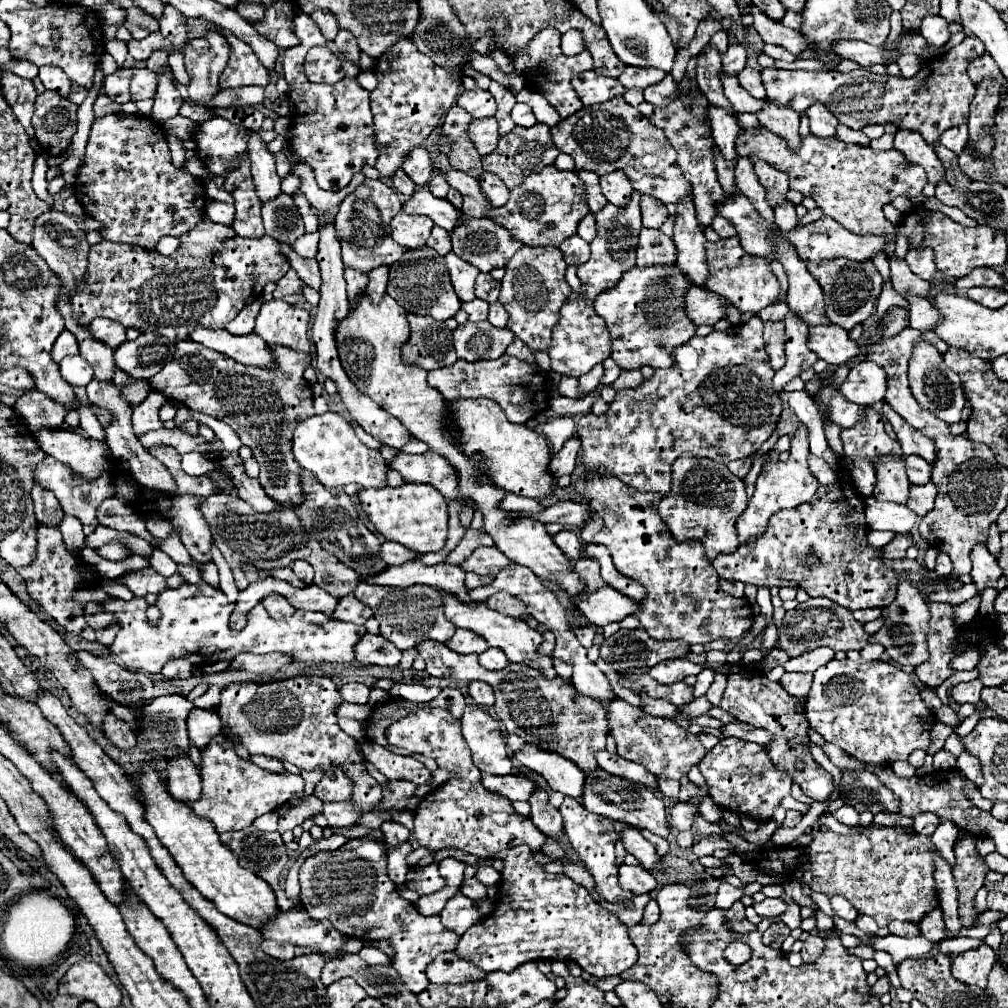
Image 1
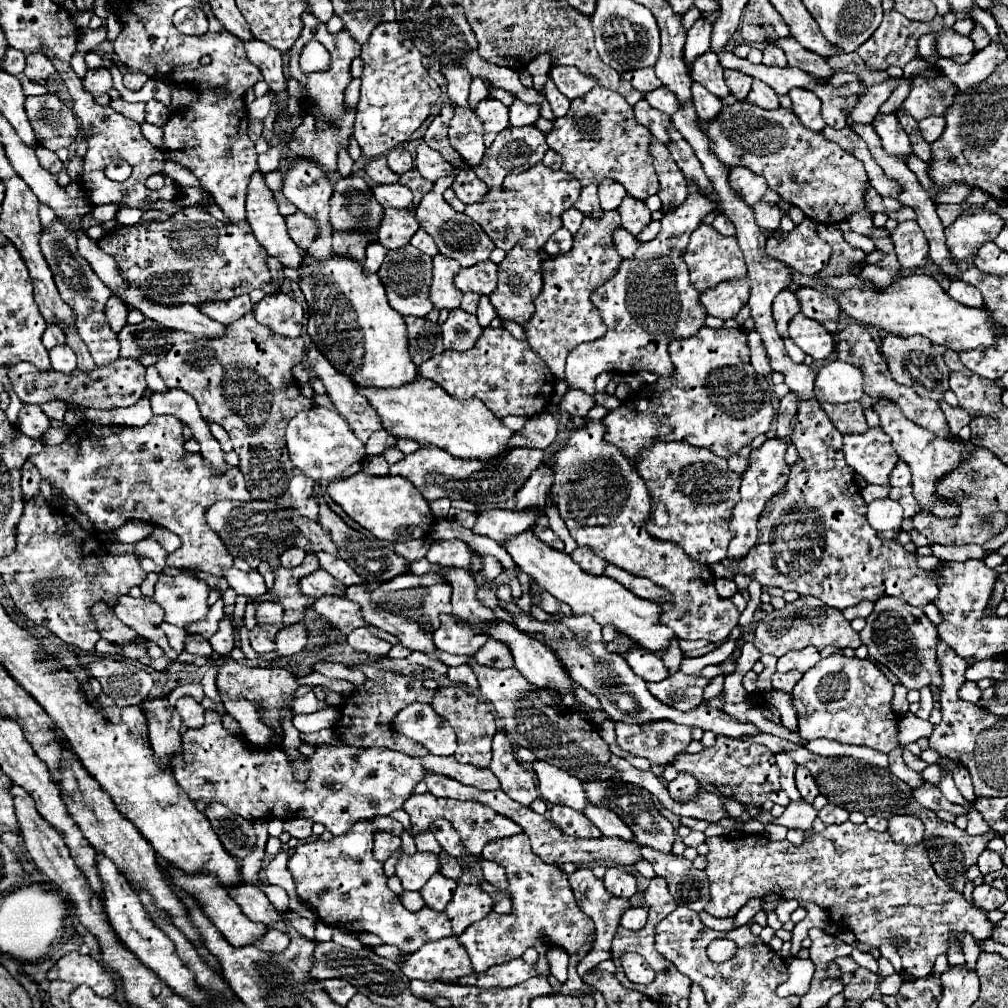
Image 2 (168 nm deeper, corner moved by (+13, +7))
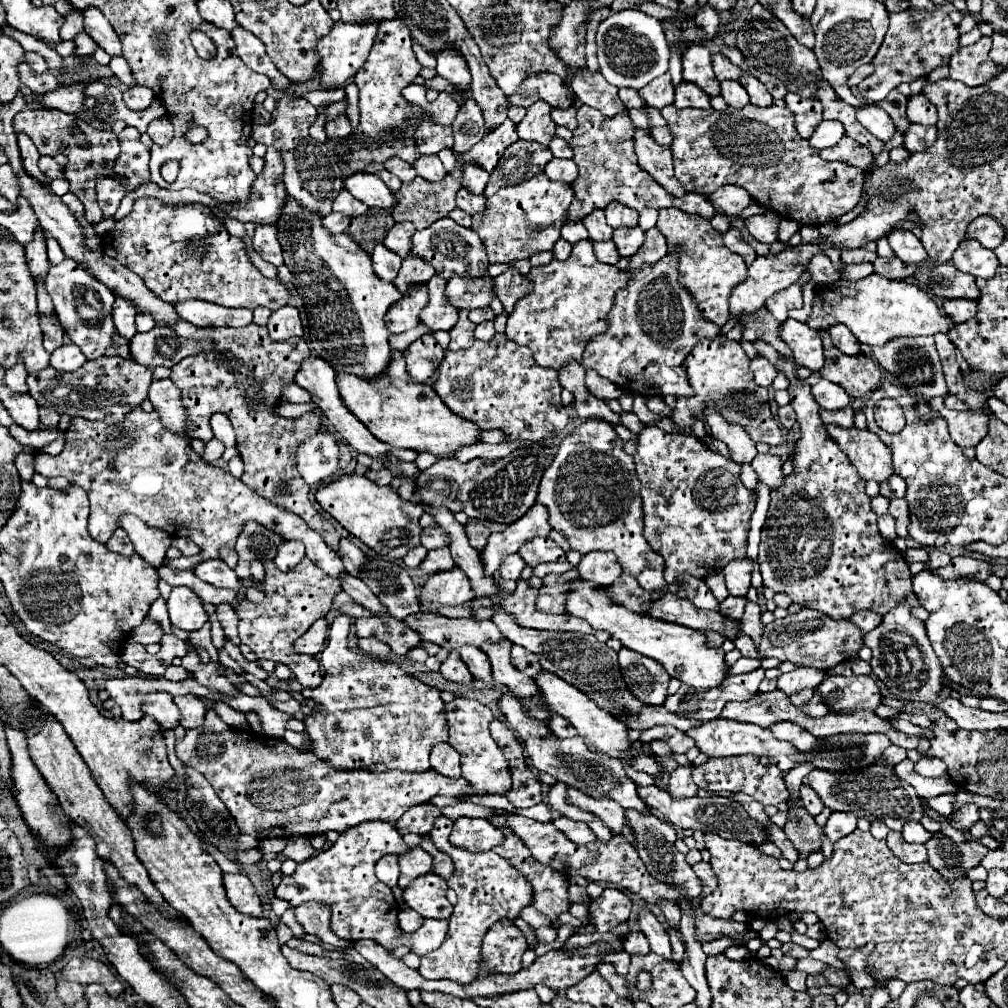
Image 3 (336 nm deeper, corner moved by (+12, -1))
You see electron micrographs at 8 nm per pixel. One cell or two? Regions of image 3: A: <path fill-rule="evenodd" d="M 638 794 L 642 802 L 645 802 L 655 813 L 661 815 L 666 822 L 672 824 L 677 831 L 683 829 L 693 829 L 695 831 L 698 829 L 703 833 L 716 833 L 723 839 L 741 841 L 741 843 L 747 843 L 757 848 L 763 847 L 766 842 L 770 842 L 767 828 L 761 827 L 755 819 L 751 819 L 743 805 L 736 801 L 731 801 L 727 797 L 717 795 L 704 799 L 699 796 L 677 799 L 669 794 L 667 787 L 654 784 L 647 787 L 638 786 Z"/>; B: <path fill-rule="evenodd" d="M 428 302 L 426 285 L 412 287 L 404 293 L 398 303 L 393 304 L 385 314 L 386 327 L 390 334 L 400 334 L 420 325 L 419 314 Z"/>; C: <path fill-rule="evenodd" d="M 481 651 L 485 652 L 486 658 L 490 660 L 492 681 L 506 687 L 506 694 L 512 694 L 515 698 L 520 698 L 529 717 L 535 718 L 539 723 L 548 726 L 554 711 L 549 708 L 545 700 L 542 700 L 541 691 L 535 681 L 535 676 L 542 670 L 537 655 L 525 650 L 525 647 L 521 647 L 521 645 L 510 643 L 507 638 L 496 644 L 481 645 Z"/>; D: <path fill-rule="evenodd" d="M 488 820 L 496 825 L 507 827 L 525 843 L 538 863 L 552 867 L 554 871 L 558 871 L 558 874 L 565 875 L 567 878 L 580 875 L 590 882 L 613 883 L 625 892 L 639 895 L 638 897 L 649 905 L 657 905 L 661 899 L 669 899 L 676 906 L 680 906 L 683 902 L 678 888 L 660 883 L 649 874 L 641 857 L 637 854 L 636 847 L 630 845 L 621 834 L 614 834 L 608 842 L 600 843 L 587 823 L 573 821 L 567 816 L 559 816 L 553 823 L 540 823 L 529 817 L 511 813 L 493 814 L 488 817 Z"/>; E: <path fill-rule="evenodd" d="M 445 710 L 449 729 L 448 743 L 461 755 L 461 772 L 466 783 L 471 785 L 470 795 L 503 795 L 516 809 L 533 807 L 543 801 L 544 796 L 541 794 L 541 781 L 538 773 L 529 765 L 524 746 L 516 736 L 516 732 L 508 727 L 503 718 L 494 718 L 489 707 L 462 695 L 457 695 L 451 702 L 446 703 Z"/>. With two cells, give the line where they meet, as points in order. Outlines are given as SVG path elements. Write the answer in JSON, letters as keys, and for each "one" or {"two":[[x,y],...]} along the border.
{"A":"one","B":"one","C":{"two":[[512,644],[509,649],[509,657],[512,664],[522,673],[534,677]]},"D":{"two":[[553,823],[558,830],[575,843],[586,844],[596,840]]},"E":{"two":[[494,718],[488,725],[489,732],[505,755],[511,776],[511,786],[504,795]]}}

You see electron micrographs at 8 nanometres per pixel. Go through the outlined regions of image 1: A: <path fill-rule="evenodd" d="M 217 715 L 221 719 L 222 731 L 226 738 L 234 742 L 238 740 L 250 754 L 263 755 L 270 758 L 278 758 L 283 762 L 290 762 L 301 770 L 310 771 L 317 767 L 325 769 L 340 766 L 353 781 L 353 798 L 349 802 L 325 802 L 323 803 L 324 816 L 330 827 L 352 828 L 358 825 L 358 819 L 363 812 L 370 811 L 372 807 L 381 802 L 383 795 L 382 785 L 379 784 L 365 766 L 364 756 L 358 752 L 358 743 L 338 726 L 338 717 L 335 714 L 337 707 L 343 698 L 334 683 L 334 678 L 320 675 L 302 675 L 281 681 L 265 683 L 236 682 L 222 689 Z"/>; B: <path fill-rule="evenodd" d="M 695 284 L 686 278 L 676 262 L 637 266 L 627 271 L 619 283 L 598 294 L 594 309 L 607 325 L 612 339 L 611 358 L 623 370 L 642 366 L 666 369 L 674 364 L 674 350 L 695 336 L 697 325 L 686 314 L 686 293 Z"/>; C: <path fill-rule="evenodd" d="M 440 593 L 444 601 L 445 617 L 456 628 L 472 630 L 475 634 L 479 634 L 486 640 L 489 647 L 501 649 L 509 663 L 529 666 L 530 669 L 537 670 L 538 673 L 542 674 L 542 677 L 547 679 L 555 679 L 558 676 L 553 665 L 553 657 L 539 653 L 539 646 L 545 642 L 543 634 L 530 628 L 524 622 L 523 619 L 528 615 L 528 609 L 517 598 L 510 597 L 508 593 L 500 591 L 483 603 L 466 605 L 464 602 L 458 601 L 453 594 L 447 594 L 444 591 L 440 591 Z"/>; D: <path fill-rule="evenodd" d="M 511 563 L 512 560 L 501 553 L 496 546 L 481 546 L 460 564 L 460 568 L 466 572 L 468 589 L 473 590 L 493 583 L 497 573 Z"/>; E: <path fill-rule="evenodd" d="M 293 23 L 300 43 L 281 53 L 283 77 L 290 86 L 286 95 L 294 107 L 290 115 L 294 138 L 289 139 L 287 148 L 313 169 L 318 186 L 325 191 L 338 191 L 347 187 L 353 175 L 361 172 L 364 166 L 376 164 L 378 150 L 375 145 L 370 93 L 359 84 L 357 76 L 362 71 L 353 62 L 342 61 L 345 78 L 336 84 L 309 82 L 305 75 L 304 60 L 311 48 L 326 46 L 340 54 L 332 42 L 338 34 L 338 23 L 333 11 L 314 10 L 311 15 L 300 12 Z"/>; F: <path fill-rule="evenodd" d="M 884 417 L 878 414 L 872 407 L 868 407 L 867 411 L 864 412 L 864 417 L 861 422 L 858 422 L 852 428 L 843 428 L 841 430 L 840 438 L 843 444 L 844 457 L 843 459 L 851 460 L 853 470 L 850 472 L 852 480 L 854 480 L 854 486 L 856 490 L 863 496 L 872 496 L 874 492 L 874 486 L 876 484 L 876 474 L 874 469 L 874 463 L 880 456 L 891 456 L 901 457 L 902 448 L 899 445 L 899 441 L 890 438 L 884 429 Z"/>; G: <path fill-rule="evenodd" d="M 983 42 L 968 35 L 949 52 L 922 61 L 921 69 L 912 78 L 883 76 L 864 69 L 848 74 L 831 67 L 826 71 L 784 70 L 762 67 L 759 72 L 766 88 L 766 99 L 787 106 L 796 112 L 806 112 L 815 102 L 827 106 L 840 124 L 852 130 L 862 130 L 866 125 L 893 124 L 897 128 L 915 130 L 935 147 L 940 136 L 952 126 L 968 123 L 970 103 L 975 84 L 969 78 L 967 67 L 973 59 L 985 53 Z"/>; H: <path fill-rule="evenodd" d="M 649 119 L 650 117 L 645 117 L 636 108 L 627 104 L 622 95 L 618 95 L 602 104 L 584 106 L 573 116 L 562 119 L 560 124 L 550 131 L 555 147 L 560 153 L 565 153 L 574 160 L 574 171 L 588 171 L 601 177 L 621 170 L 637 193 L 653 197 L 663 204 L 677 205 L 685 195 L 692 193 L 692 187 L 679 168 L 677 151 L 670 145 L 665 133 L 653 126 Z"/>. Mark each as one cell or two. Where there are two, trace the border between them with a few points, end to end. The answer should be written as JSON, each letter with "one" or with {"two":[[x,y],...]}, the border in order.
{"A":"one","B":"one","C":{"two":[[483,603],[497,611],[522,619]]},"D":{"two":[[466,573],[472,571],[480,575],[495,575]]},"E":{"two":[[311,15],[310,17],[317,24],[321,33],[331,41]]},"F":"one","G":"one","H":"one"}

